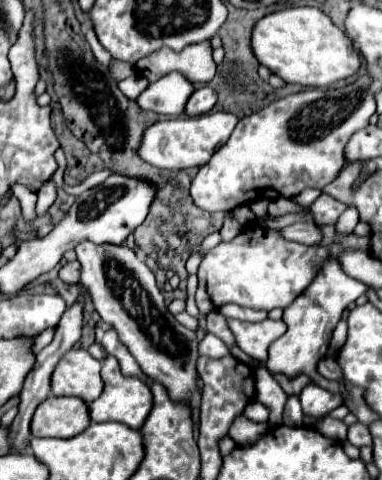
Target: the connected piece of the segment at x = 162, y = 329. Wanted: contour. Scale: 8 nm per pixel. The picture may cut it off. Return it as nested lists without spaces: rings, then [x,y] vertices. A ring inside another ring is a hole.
[[[83,241],[75,247],[75,253],[81,263],[79,285],[87,291],[99,317],[117,331],[119,341],[129,349],[129,353],[133,353],[143,373],[167,387],[171,399],[191,401],[195,433],[199,433],[197,417],[201,395],[195,383],[195,363],[199,357],[197,339],[193,331],[177,323],[167,311],[151,269],[127,245],[95,245]]]

